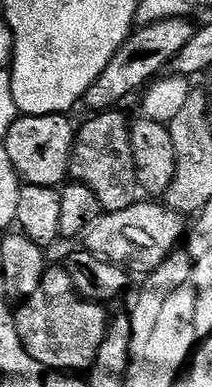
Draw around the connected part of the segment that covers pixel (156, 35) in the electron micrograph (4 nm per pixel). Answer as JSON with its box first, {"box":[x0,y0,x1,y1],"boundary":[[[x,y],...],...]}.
{"box":[84,16,196,112],"boundary":[[[183,16],[160,20],[147,26],[139,25],[128,36],[128,40],[124,40],[124,44],[120,44],[120,48],[116,52],[116,56],[112,56],[108,68],[104,68],[104,72],[100,72],[100,76],[96,76],[92,88],[88,88],[84,106],[87,106],[90,112],[113,111],[129,94],[137,95],[143,87],[159,77],[167,69],[171,59],[176,56],[176,52],[180,52],[180,48],[184,48],[184,44],[188,44],[188,40],[192,40],[196,26],[188,19],[189,17]]]}

